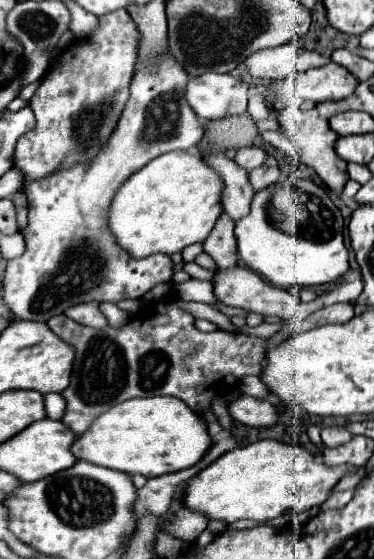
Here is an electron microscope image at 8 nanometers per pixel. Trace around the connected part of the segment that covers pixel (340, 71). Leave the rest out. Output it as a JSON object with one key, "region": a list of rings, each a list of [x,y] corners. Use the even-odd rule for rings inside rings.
{"region":[[[333,61],[329,65],[315,67],[297,75],[297,91],[301,93],[301,97],[311,99],[313,103],[345,99],[353,95],[357,85],[357,77],[353,77],[343,65],[337,65]]]}

